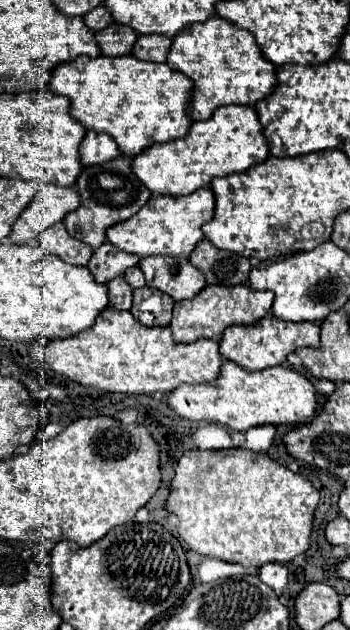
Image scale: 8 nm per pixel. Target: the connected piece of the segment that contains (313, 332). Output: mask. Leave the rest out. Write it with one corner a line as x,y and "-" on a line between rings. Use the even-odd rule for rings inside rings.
265,316
251,326
229,326
219,342
223,358
233,360
245,370
263,370
283,364
285,356
303,346
319,346
319,326
313,322
281,322
275,316

